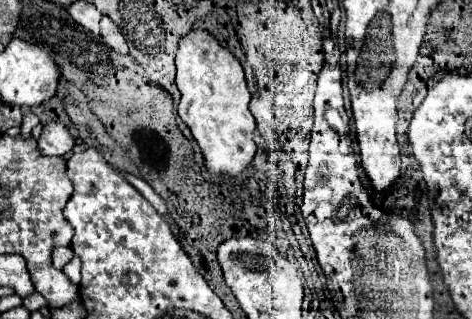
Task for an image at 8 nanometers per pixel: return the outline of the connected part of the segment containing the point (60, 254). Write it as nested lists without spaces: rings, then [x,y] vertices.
[[[61,246],[61,248],[53,250],[53,264],[55,264],[57,268],[63,268],[71,258],[73,258],[73,250],[67,248],[67,246]]]

